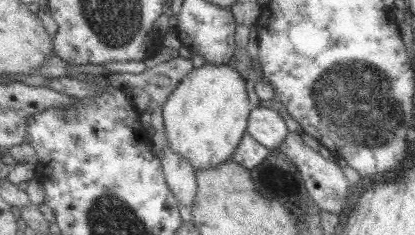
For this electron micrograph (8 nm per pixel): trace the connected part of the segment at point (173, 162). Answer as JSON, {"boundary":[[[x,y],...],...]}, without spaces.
{"boundary":[[[169,145],[163,148],[160,158],[164,182],[181,206],[190,207],[196,193],[193,167],[189,161],[171,152]]]}

